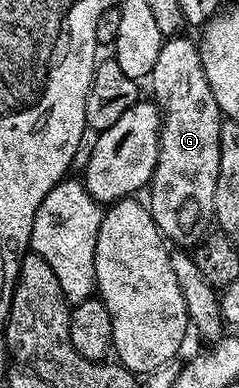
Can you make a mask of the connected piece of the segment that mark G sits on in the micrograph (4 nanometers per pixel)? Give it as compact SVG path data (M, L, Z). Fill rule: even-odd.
M168 36L161 41L160 51L158 52L158 60L154 64L150 75L150 83L152 82L152 94L157 106L160 108L160 151L158 152L158 164L154 168L154 176L150 183L150 191L152 190L152 202L150 201L150 209L152 218L156 222L156 227L160 229L161 234L169 243L175 244L180 248L192 248L203 242L209 233L210 227L214 222L212 209L214 208L214 184L218 184L218 160L220 159L220 145L218 144L218 136L220 135L220 124L222 115L218 108L218 100L214 100L214 92L210 92L210 84L206 80L206 72L202 68L202 56L200 55L199 45L195 41L192 42L185 36Z

